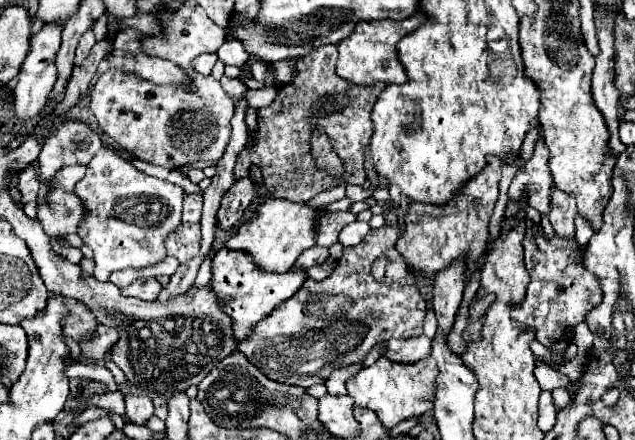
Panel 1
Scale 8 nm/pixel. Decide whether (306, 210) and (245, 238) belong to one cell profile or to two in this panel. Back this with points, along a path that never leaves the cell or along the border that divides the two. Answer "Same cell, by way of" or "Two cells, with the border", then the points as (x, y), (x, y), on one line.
Same cell, by way of (252, 245)

